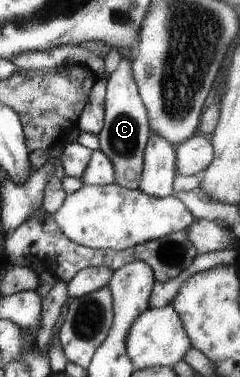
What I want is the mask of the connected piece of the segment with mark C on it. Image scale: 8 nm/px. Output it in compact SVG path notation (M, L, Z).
M122 56L118 65L107 78L103 126L97 135L99 150L113 165L115 183L121 188L130 190L137 189L143 166L143 151L151 132L147 124L147 113L133 78L131 62L132 57Z

